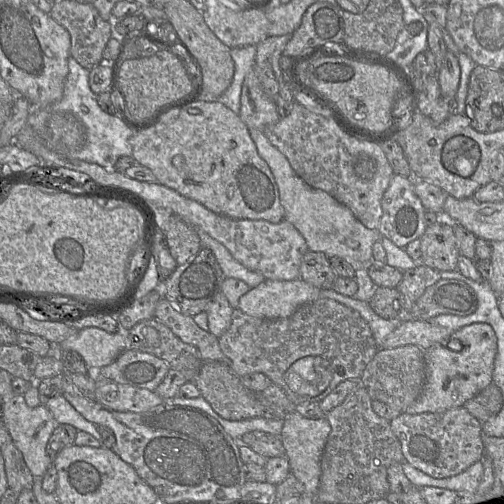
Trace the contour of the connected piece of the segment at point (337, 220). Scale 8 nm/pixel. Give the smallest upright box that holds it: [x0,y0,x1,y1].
[249,128,381,264]

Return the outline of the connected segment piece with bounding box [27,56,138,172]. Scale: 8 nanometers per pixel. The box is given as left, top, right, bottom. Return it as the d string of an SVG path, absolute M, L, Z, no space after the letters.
M71 56L68 68L61 100L44 109L33 109L30 104L27 124L51 150L116 172L115 163L121 156L133 156L130 138L138 130L127 125L120 116L110 115L100 108L97 95L89 86L89 70Z

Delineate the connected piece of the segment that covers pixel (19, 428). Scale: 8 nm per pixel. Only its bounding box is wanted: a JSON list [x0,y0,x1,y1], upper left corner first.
[2,395,58,477]

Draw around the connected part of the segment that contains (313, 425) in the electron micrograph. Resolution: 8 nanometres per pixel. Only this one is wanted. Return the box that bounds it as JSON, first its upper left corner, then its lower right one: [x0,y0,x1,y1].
[280,411,331,497]

